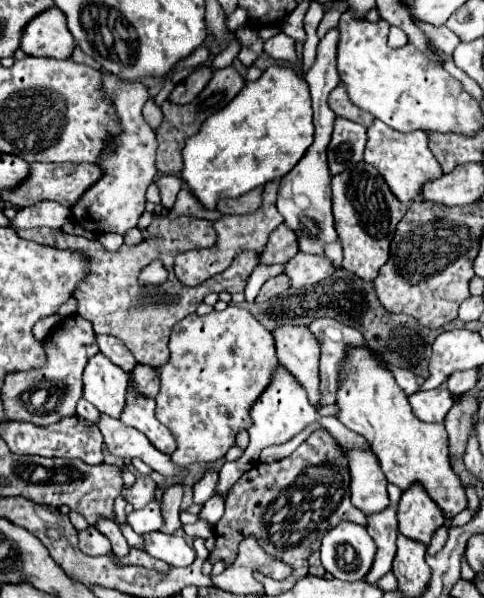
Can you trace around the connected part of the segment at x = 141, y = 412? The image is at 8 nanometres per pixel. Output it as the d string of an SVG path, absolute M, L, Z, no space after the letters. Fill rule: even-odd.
M132 385L128 387L128 395L126 395L126 407L124 413L120 417L120 421L124 425L130 425L134 429L138 429L140 433L144 433L150 443L154 447L158 447L162 453L174 453L176 451L176 439L172 437L172 433L168 431L168 427L164 427L158 419L156 419L156 401L136 395L132 391Z

